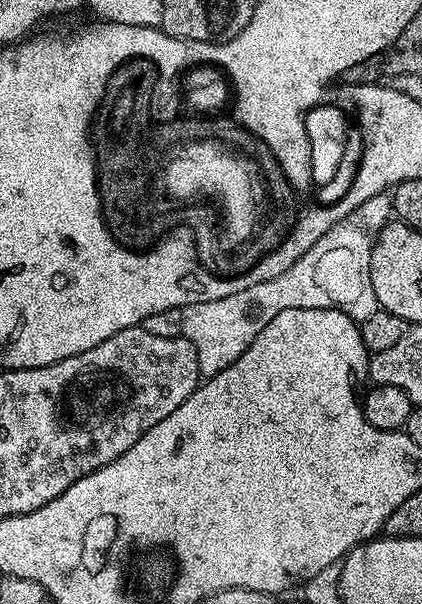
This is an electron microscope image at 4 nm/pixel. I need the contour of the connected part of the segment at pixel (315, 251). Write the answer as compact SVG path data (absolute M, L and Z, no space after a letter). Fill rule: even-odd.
M391 194L375 195L370 197L356 210L354 215L348 216L343 223L337 227L332 227L294 265L290 265L284 273L278 273L278 277L262 281L258 285L250 285L250 289L242 289L238 293L230 293L230 297L218 297L218 301L198 301L194 305L183 308L180 320L182 321L182 335L194 345L194 353L198 353L198 369L201 376L211 377L217 375L226 365L234 365L242 353L282 313L282 309L330 309L337 307L340 311L345 311L354 320L370 317L378 309L376 298L374 297L374 284L370 282L370 257L374 246L373 233L379 232L380 228L386 226L393 218Z

